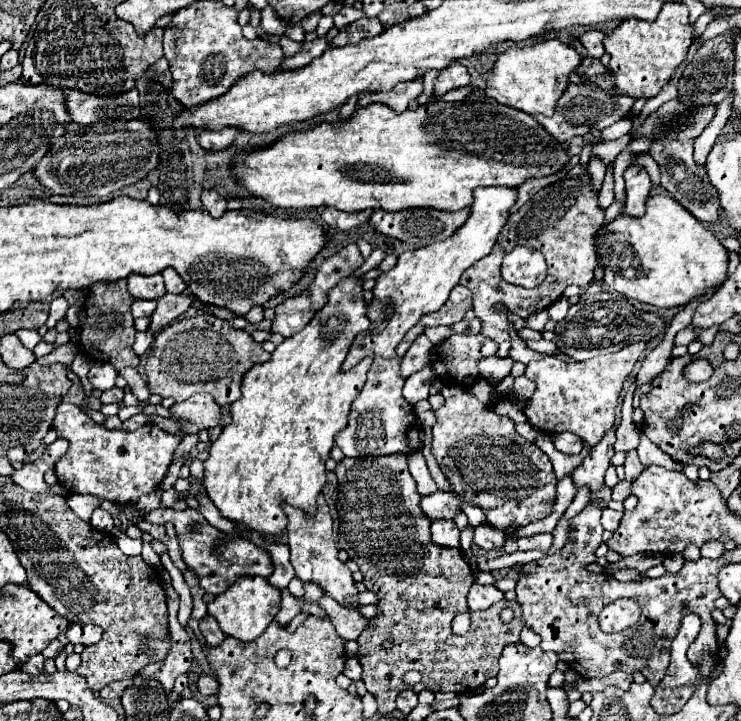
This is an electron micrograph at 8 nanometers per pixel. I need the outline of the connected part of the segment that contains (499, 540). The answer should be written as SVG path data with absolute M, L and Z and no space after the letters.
M478 526L474 530L474 542L482 550L498 550L506 542L506 534L502 530L492 528L492 526Z

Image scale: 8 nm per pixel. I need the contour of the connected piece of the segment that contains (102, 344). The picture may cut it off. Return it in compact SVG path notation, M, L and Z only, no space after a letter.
M118 280L114 284L98 282L90 288L90 292L84 300L86 318L80 324L80 344L82 344L82 352L88 358L98 360L98 362L108 362L116 370L122 370L128 366L132 366L132 368L138 366L140 358L132 350L136 328L134 328L134 318L132 318L130 306L132 306L132 296L128 294L126 280Z

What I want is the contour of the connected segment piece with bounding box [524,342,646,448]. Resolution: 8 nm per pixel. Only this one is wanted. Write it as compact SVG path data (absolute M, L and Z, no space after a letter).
M644 342L628 344L620 352L592 358L586 362L564 362L556 356L546 356L540 362L530 362L526 366L526 376L536 384L536 392L524 408L528 424L548 434L574 432L584 442L588 442L590 448L596 446L614 426L614 408L618 404L618 394L644 348Z

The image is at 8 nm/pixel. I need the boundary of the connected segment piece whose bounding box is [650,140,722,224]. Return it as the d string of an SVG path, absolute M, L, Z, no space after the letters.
M654 142L650 146L650 156L658 162L662 172L662 186L670 192L674 200L678 200L690 214L694 214L700 222L718 222L722 218L722 210L718 204L718 192L712 188L706 170L698 166L692 158L692 142Z

